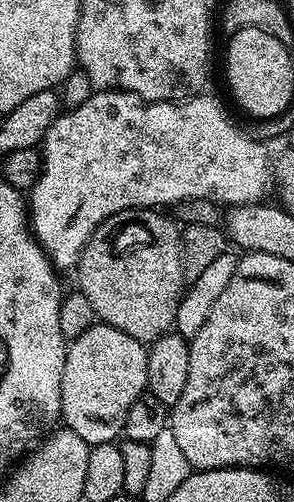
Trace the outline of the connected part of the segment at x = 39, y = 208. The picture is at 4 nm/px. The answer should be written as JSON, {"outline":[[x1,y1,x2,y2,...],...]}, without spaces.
{"outline":[[101,89,78,108,62,110,47,129,43,140,43,166,41,176,35,181,33,188,27,192,27,210,33,236,52,261,54,268,76,268,79,257,95,229,107,217,120,211,136,211,138,209,169,209,188,199,212,199,218,205,236,205,238,203,259,203,266,198,265,190,271,187,271,155,265,152,261,143,256,143,249,135,244,135,235,124,229,120,225,107,217,99,212,99,206,93,198,93,192,99,180,103,147,103,138,95,116,89]]}

